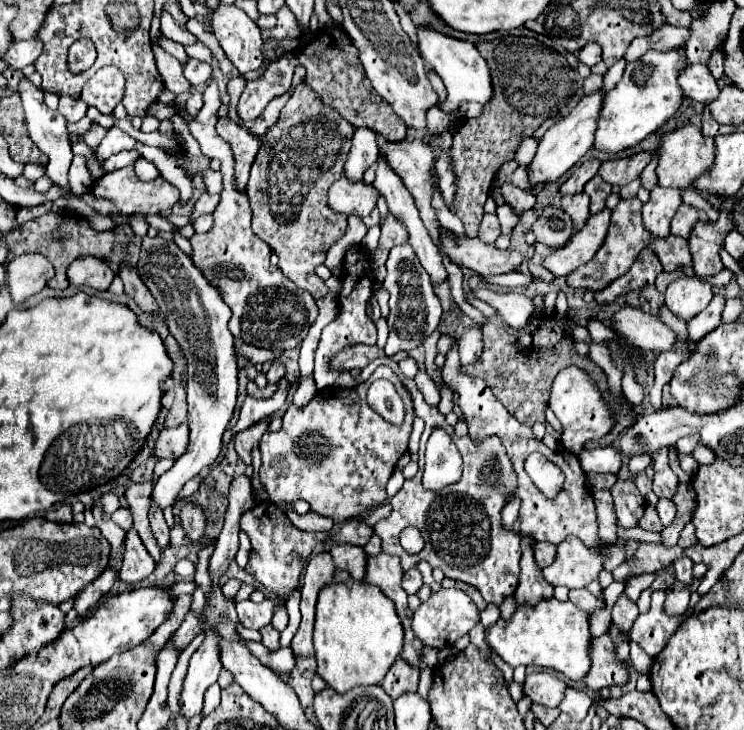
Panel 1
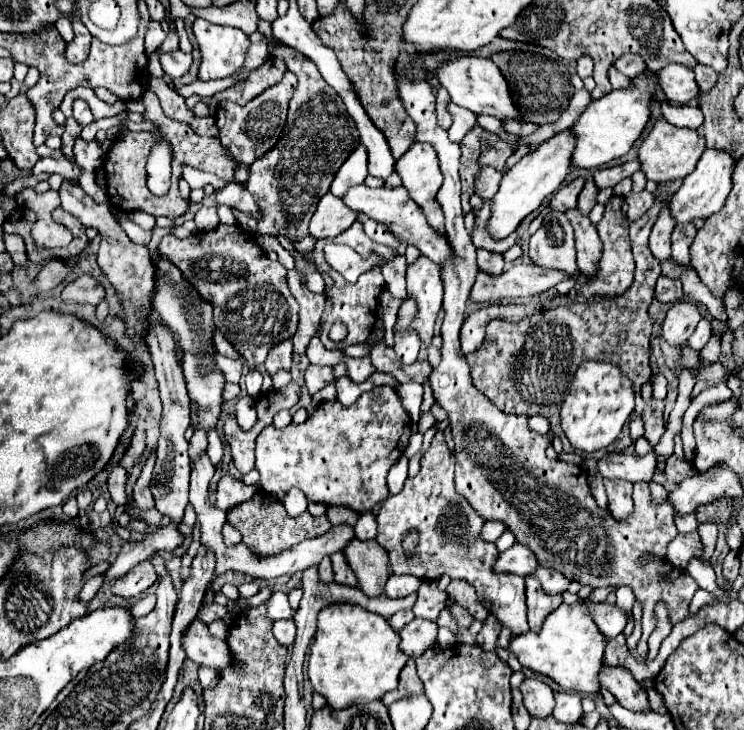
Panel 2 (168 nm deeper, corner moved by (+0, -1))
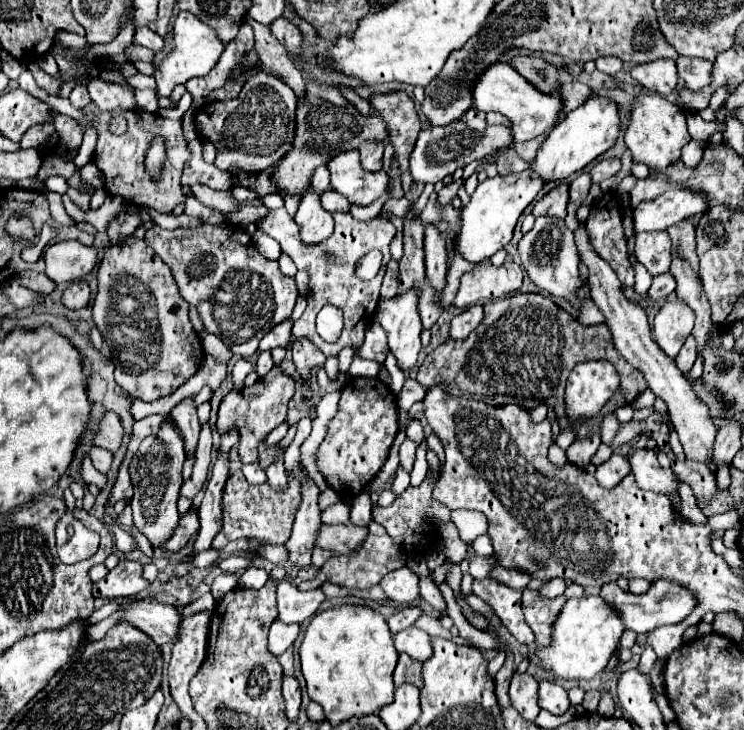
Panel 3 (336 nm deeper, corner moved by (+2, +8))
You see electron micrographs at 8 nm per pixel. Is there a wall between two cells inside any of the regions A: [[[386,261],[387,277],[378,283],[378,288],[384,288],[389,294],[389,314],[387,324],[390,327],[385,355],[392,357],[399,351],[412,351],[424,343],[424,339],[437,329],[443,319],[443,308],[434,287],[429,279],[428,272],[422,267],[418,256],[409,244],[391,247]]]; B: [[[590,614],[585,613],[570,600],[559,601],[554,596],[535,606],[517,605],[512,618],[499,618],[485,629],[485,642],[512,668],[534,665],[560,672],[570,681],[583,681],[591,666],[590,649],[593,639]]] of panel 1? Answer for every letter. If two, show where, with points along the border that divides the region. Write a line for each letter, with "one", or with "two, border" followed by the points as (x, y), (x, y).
A: one
B: one

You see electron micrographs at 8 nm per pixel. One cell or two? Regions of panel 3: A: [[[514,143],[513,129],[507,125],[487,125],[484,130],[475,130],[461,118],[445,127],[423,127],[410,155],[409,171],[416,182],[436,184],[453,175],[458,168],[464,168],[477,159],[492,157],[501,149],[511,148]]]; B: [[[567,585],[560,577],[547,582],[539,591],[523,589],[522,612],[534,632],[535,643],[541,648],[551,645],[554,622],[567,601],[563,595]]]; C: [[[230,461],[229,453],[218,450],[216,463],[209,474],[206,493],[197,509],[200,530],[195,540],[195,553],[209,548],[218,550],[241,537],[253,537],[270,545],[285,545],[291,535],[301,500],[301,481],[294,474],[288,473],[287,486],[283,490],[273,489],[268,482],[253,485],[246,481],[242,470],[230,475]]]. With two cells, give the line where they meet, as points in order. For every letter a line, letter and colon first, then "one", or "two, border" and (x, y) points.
A: one
B: two, border (537, 591), (541, 597), (547, 598), (562, 595)
C: two, border (229, 474), (222, 490), (222, 523), (213, 536), (211, 547)

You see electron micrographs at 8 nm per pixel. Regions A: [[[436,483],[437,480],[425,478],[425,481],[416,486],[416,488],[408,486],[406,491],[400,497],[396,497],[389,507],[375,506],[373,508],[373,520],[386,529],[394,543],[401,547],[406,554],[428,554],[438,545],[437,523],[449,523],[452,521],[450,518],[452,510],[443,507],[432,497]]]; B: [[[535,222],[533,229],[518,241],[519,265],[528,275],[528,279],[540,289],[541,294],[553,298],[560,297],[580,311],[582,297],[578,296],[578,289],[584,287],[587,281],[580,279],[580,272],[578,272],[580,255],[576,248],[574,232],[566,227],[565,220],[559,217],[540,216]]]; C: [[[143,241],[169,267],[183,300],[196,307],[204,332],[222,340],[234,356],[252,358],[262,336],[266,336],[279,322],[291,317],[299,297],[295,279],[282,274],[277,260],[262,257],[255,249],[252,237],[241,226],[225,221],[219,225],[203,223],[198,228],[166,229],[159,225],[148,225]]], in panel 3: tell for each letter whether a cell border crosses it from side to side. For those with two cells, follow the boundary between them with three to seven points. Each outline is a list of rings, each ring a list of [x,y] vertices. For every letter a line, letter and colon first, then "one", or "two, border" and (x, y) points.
A: one
B: one
C: one

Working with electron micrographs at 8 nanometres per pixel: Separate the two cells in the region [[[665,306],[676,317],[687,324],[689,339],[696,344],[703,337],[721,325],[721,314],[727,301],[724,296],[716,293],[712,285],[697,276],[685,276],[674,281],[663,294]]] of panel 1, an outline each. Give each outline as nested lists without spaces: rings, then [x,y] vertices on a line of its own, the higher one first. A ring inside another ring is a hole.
[[[685,276],[668,286],[663,296],[669,312],[688,324],[690,319],[704,310],[714,294],[716,291],[710,283],[697,276]]]
[[[714,294],[710,303],[696,317],[690,319],[687,324],[689,339],[696,344],[703,337],[717,329],[721,325],[721,314],[727,299],[719,294]]]

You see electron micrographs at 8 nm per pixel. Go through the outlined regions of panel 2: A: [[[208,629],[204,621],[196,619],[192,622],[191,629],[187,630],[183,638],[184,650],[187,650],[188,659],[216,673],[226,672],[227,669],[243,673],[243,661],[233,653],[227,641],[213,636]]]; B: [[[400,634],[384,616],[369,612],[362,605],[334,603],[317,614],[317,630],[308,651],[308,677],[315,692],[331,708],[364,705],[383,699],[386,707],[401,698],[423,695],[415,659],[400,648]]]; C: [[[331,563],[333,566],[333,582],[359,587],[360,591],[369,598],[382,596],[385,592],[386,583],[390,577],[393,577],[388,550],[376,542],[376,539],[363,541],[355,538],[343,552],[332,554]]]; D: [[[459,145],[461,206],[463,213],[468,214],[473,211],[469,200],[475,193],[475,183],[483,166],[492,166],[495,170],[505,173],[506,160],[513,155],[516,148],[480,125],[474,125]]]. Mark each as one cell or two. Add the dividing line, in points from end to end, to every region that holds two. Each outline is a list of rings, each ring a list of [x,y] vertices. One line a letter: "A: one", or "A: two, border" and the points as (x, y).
A: one
B: two, border (411, 659), (399, 672), (396, 686), (383, 698)
C: two, border (343, 552), (348, 565), (357, 579), (357, 586)
D: two, border (500, 140), (491, 145), (486, 144), (482, 148), (479, 161), (483, 165)

